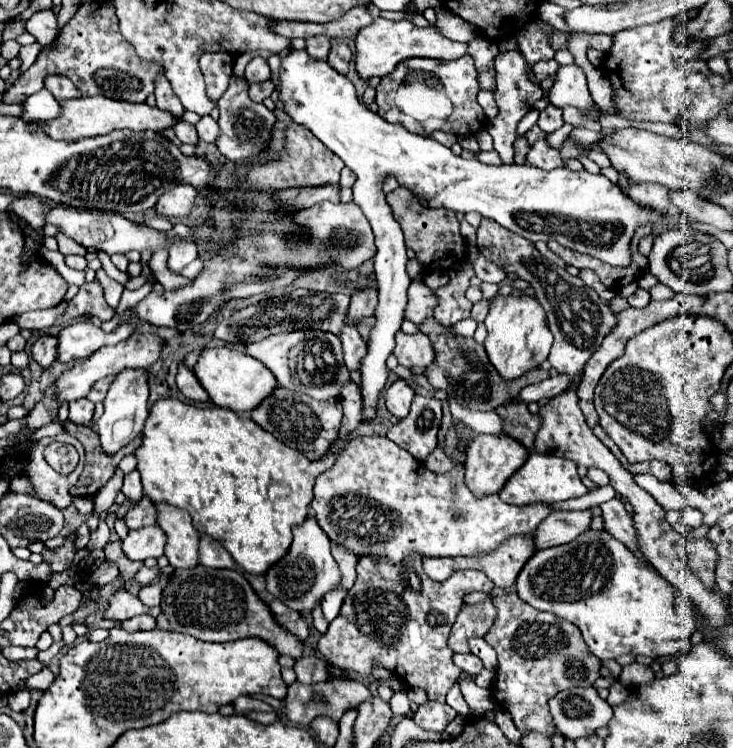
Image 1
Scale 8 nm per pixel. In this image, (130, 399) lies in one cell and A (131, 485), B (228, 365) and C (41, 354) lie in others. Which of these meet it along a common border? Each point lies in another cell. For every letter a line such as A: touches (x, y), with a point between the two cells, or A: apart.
A: apart
B: apart
C: apart

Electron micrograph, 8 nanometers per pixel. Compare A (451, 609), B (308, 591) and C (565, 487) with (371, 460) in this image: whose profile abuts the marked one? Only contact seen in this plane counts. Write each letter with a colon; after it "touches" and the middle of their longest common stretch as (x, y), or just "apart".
A: touches (399, 563)
B: touches (320, 526)
C: touches (521, 505)

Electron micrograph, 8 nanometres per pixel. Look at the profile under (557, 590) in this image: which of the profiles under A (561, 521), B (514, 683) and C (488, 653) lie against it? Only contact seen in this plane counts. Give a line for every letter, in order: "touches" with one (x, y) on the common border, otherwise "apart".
A: touches (565, 543)
B: touches (562, 620)
C: apart

